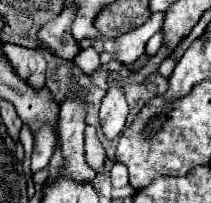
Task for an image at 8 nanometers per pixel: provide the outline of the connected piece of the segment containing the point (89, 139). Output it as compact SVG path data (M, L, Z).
M86 127L84 129L84 145L86 145L86 161L88 165L98 171L98 167L104 163L104 147L98 139L96 127Z

